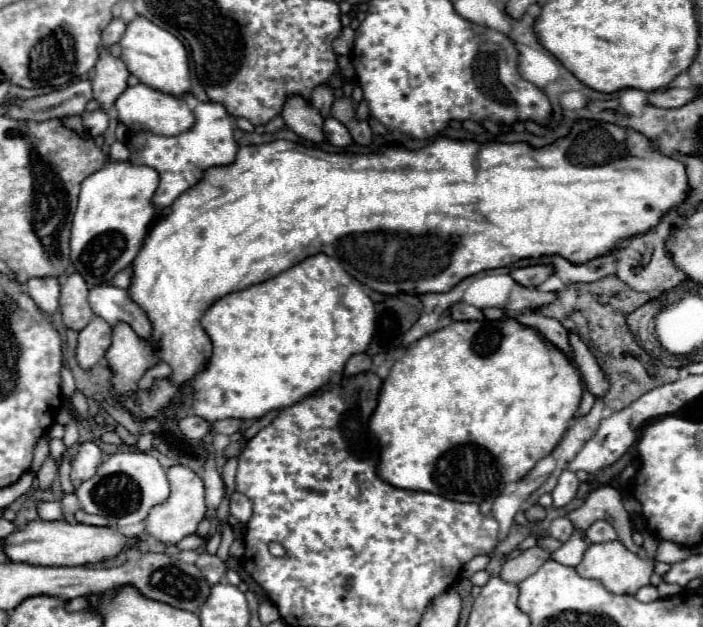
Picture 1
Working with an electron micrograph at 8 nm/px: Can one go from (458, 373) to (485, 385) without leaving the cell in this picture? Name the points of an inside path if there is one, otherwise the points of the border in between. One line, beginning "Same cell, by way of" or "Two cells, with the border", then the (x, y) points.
Same cell, by way of (472, 376)

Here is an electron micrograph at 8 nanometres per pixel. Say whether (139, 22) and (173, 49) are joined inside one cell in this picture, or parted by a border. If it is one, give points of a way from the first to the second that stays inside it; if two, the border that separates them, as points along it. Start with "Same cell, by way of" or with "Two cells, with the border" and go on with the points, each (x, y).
Same cell, by way of (152, 42)

